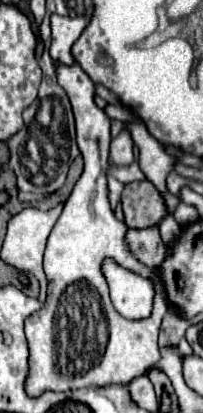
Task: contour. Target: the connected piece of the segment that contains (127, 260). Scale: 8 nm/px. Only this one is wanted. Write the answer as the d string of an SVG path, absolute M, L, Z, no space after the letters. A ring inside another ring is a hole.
M56 63L56 77L62 89L68 93L74 109L76 139L84 157L84 173L70 193L46 245L44 271L48 277L48 299L44 307L26 321L26 337L30 347L30 373L26 379L26 391L34 397L46 389L68 391L88 385L124 385L134 377L144 375L160 361L158 329L164 313L168 311L168 301L160 287L154 299L152 315L142 321L124 319L110 303L108 285L100 269L106 257L114 257L122 267L144 277L152 277L154 271L132 257L124 239L126 223L114 217L108 203L106 167L112 137L108 115L94 103L96 85L78 63ZM72 315L92 315L92 321L86 321L86 327L80 327Z

